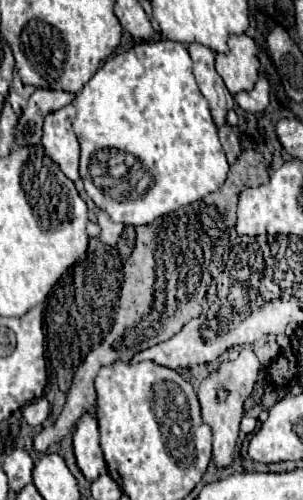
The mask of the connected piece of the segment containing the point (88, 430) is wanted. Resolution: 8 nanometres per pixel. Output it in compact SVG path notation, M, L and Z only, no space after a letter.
M90 414L82 418L74 432L74 454L76 462L86 476L86 480L94 482L98 476L106 474L106 462L100 450L100 436L98 436L98 422Z

